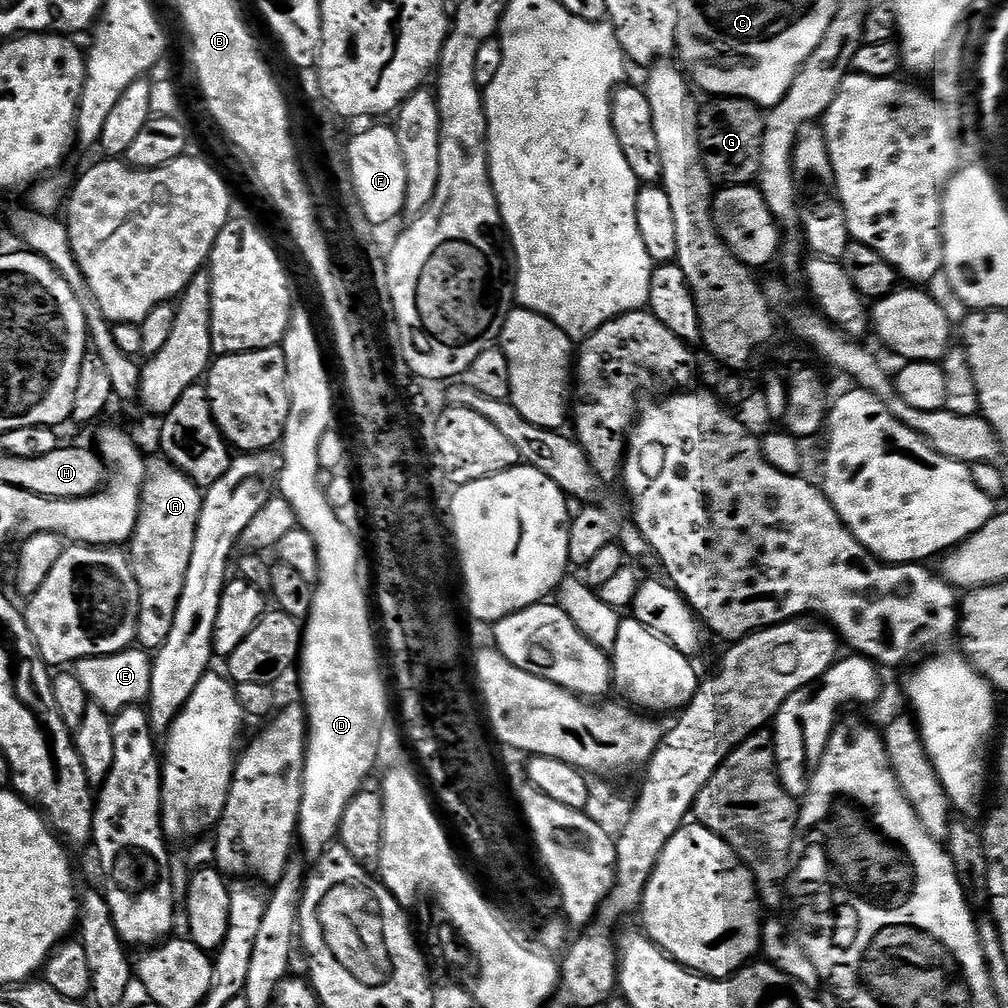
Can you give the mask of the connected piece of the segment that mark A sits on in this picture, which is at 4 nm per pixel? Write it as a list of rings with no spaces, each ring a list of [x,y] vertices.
[[[163,458],[147,461],[144,490],[140,493],[140,517],[136,519],[136,529],[130,541],[130,559],[140,595],[136,644],[145,650],[159,650],[170,635],[170,626],[174,626],[174,610],[178,610],[178,598],[182,598],[182,585],[186,582],[190,553],[194,551],[194,530],[198,526],[203,501],[200,485],[179,472],[171,462]]]

